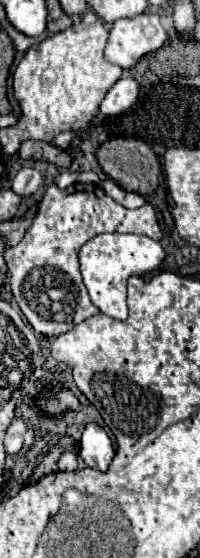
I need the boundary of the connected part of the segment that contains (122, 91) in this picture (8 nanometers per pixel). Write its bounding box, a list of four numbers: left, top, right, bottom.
[100,75,138,117]

